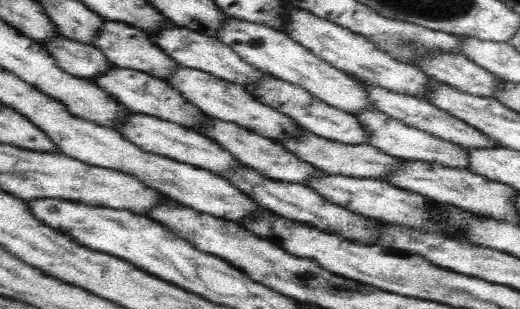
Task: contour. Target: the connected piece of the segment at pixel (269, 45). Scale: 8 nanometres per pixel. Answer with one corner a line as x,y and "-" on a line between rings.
229,18
222,25
218,40
236,51
245,63
252,64
254,68
276,79
303,88
320,102
332,108
338,108
351,115
356,115
356,112
366,112
366,110
368,112
378,111
378,107
372,106
372,101
368,99
368,91
364,90
364,86
357,84
357,80
354,80
352,75
337,70
292,38
266,25

